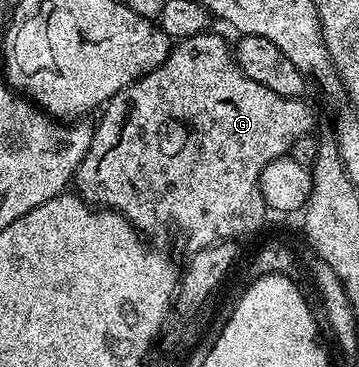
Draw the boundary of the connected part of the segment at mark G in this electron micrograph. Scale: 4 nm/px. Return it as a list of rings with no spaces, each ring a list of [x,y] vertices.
[[[205,32],[198,36],[179,39],[161,66],[154,68],[154,72],[142,76],[124,90],[119,90],[106,103],[99,115],[99,117],[101,116],[100,123],[95,123],[90,148],[82,160],[82,164],[76,169],[74,179],[74,186],[77,186],[75,189],[85,202],[97,208],[107,207],[109,210],[117,210],[121,216],[131,220],[133,226],[141,232],[160,230],[163,226],[168,225],[177,226],[184,233],[184,242],[192,252],[205,250],[208,246],[230,240],[230,232],[232,232],[232,166],[261,166],[262,169],[265,169],[266,164],[285,157],[299,137],[309,137],[313,133],[311,130],[316,126],[316,114],[307,106],[304,98],[278,96],[278,92],[270,92],[270,88],[258,84],[258,80],[250,80],[250,76],[241,72],[230,42],[228,46],[227,40],[222,35],[212,33]]]

